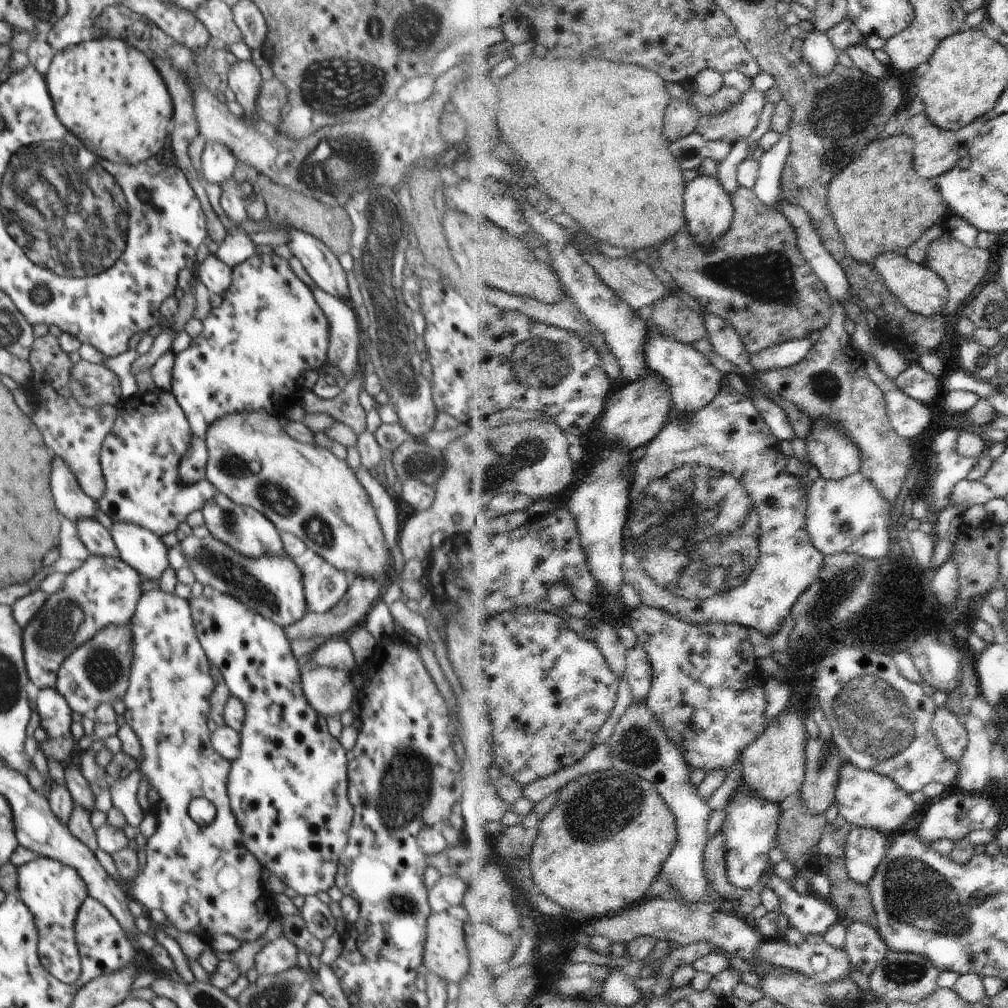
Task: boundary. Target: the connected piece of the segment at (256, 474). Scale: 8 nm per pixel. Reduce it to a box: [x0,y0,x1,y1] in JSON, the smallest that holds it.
[206,412,394,590]

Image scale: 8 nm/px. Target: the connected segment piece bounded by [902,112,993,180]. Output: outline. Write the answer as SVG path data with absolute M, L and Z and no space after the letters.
M924 112L910 117L903 126L902 132L904 135L916 140L914 162L916 174L920 176L920 178L932 180L936 177L940 177L944 173L948 173L948 170L954 169L956 164L970 153L971 146L974 145L978 139L980 128L992 117L991 114L984 114L984 116L980 116L980 118L972 122L972 124L968 124L968 126L957 131L947 131L937 127Z

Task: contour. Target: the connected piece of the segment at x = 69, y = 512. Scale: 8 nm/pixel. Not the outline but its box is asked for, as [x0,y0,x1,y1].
[50,454,98,522]

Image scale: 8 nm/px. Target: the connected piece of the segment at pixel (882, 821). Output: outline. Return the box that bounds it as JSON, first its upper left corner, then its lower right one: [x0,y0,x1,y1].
[837,762,916,834]

